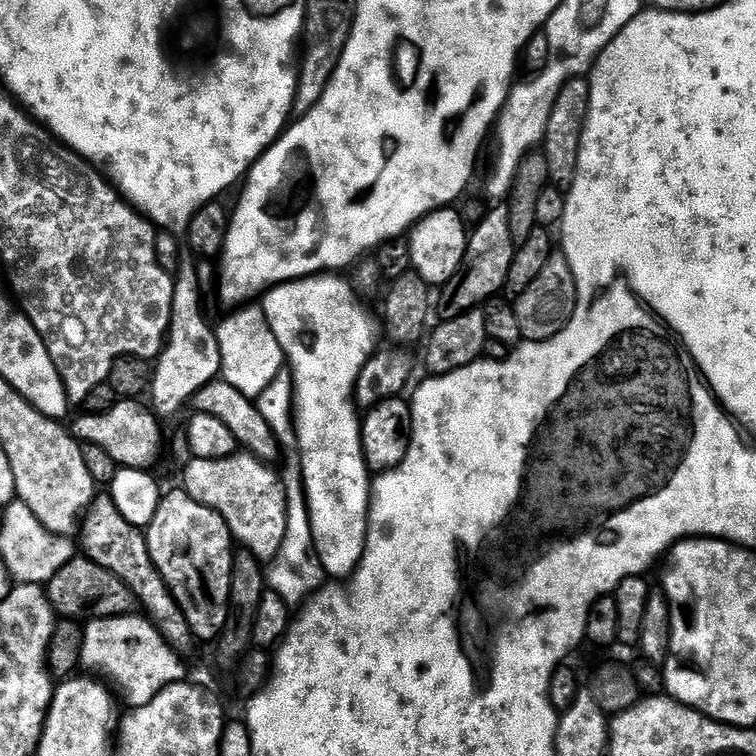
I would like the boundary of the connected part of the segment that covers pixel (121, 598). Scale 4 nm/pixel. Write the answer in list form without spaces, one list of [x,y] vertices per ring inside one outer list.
[[[83,554],[66,562],[66,566],[62,566],[62,570],[58,570],[58,574],[54,574],[52,581],[47,584],[46,591],[57,617],[77,622],[126,616],[138,604],[136,595],[122,578],[118,578],[118,574],[106,570],[98,562]]]

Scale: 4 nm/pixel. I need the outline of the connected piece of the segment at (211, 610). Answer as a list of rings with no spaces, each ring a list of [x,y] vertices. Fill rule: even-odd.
[[[186,490],[172,492],[161,499],[158,506],[158,514],[148,523],[146,535],[148,537],[148,549],[152,551],[152,560],[162,578],[168,583],[169,588],[185,592],[192,599],[196,612],[201,616],[198,632],[208,636],[211,632],[223,633],[229,627],[228,615],[232,612],[232,566],[236,560],[232,557],[232,540],[234,533],[228,525],[223,514],[215,508],[198,502]]]

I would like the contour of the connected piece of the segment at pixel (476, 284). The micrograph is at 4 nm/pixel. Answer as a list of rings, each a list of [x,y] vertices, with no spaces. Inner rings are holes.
[[[500,202],[484,216],[484,221],[471,233],[468,244],[467,265],[455,285],[456,293],[452,296],[452,312],[459,314],[479,309],[480,304],[496,296],[508,284],[512,276],[512,267],[516,262],[516,214],[519,207],[512,202]]]

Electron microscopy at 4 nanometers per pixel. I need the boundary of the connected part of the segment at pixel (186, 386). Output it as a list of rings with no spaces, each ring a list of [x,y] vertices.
[[[190,256],[176,274],[175,302],[169,339],[161,352],[150,389],[151,407],[157,417],[166,420],[178,415],[200,391],[207,389],[221,375],[222,356],[217,329],[208,322],[204,312],[204,288],[214,274],[209,259]]]

